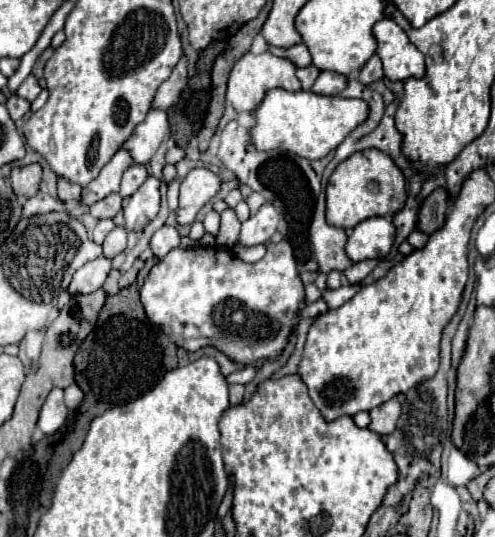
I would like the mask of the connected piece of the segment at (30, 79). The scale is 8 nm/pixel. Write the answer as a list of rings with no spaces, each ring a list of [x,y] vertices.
[[[28,75],[28,77],[22,81],[22,85],[18,87],[16,95],[22,97],[22,99],[28,99],[28,101],[34,101],[40,91],[42,91],[42,89],[40,89],[40,85],[38,85],[38,79],[36,79],[34,75]]]

